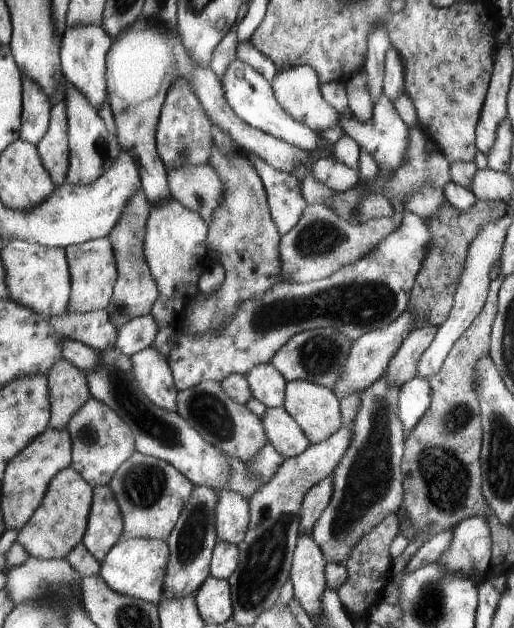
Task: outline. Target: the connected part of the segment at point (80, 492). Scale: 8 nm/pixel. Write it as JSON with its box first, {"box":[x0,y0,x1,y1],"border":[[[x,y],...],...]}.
{"box":[17,466,93,559],"border":[[[72,466],[59,471],[50,481],[42,503],[34,510],[30,521],[19,529],[17,542],[38,559],[65,558],[82,541],[87,530],[92,493],[93,487]]]}

